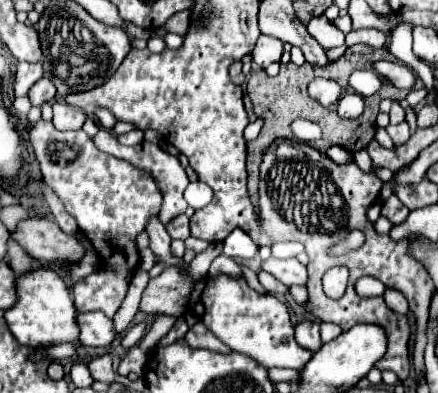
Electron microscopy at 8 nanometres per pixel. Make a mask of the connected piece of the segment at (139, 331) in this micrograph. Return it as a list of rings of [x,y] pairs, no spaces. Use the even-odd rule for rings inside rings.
[[[142,322],[132,327],[132,330],[128,331],[128,333],[122,339],[122,347],[125,348],[125,346],[136,345],[145,335],[145,329],[147,329],[147,326],[147,322]]]

